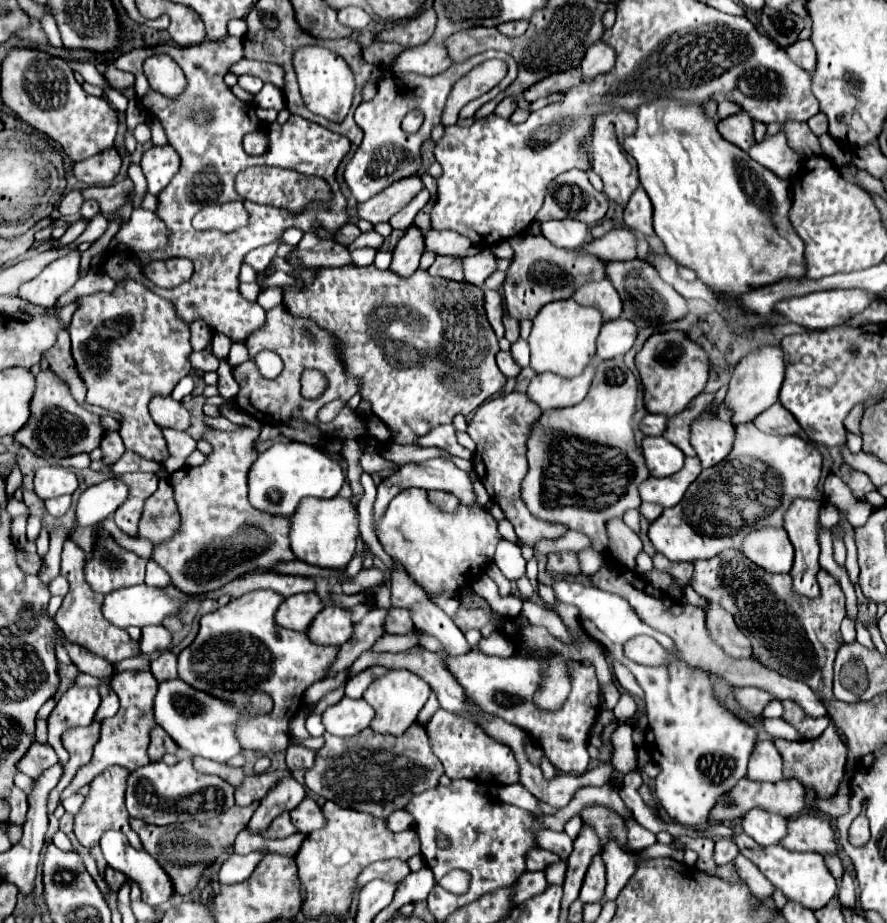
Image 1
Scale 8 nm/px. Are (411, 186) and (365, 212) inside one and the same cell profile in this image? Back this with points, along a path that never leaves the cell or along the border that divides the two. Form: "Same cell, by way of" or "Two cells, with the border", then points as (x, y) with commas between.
Same cell, by way of (367, 209)

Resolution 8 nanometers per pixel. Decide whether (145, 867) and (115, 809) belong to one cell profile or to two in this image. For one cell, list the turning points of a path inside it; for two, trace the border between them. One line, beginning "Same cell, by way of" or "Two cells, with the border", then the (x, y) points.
Two cells, with the border (98, 844), (103, 832), (116, 830), (126, 834), (130, 845), (136, 851), (144, 851)

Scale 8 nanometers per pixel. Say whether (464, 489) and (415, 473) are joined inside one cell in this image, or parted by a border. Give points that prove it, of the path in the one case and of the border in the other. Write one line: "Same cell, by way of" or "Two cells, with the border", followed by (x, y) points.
Same cell, by way of (448, 483)

